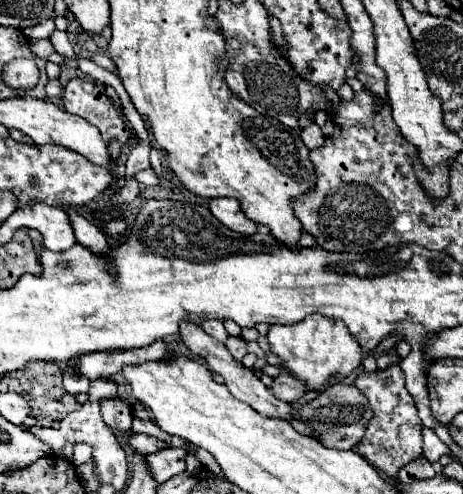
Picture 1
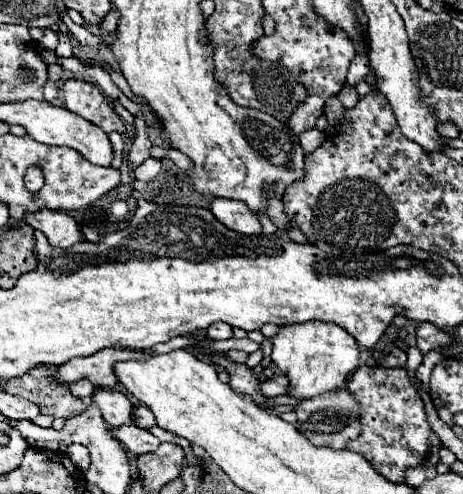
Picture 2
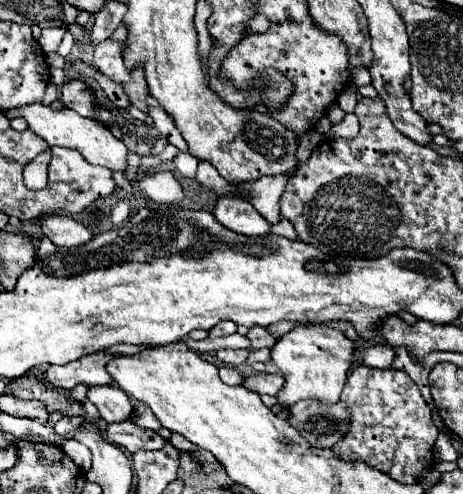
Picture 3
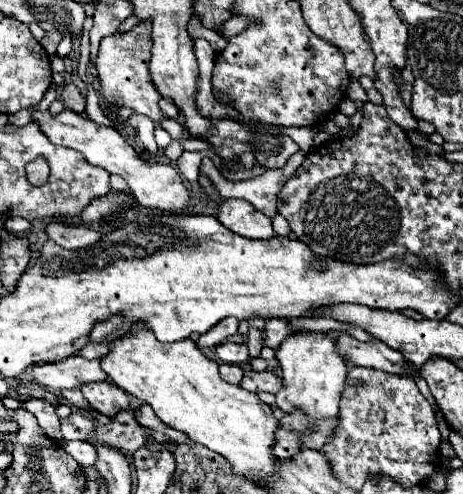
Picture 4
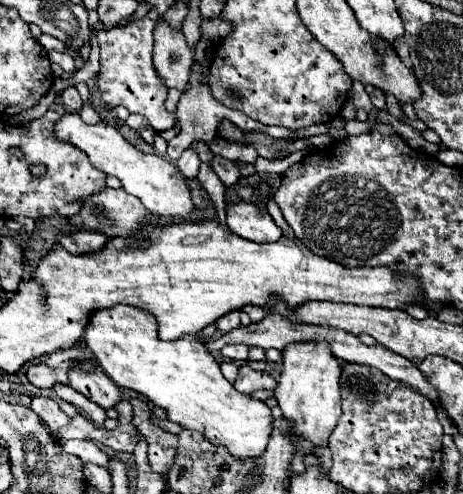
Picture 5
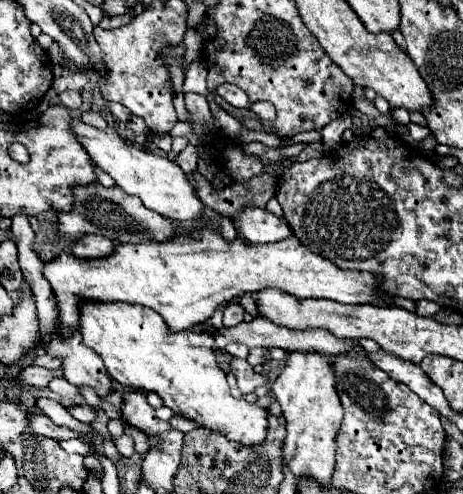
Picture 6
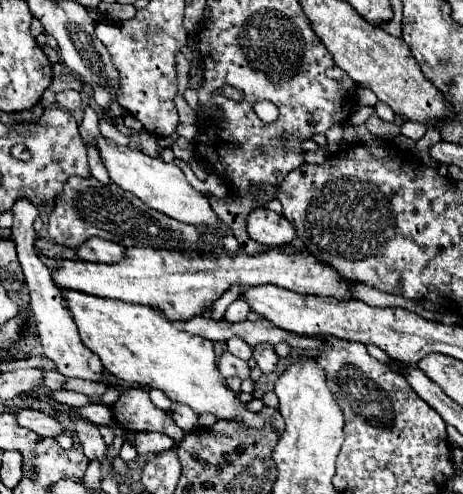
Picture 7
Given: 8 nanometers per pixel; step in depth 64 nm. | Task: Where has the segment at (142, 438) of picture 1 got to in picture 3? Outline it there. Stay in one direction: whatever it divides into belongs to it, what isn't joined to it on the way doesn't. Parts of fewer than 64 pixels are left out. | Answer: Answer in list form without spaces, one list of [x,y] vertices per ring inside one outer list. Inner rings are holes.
[[[130,420],[120,422],[120,424],[110,424],[104,430],[104,438],[128,450],[130,454],[140,452],[140,450],[160,450],[166,444],[166,440],[162,440],[154,430],[144,430]]]

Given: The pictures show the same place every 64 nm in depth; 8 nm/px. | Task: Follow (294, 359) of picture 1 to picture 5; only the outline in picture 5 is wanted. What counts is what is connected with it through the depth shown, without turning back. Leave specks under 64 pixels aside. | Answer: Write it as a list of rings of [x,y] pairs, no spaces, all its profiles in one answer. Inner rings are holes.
[[[298,342],[282,350],[282,376],[274,396],[284,412],[284,418],[294,422],[294,430],[314,442],[314,454],[322,464],[322,472],[330,470],[328,436],[340,418],[340,374],[342,364],[332,354],[328,342]]]

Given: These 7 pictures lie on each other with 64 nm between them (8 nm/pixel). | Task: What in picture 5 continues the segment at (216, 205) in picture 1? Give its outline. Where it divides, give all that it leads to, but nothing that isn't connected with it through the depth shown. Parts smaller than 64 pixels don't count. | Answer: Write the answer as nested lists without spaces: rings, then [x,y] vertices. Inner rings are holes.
[[[246,200],[226,204],[226,226],[252,242],[272,242],[282,238],[282,230],[274,224],[270,214]]]

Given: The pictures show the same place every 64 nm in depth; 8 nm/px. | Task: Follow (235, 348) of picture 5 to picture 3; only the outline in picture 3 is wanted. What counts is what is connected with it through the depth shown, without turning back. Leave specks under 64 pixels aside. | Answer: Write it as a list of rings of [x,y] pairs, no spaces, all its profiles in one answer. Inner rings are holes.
[[[218,350],[216,356],[230,368],[238,368],[240,364],[246,362],[248,350]]]

